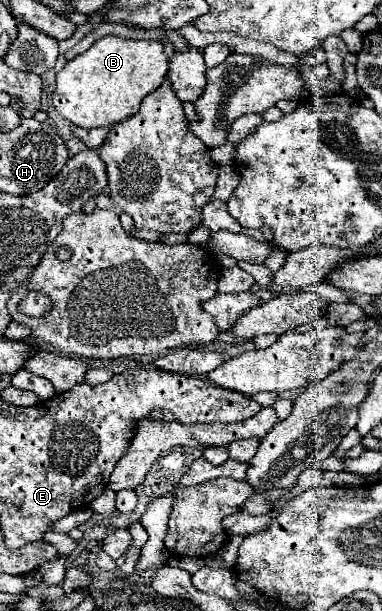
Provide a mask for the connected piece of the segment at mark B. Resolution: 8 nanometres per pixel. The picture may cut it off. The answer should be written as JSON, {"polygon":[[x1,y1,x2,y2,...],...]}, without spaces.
{"polygon":[[116,35,102,37,88,51,70,59,56,75,54,107,78,127,110,127,134,115,142,99,156,91,168,71,168,57,160,41,134,41]]}

